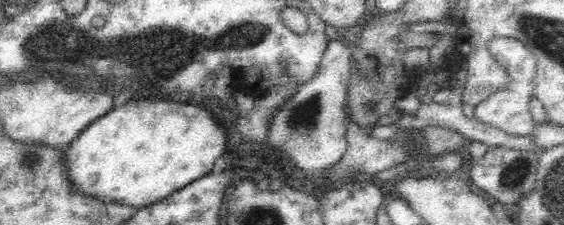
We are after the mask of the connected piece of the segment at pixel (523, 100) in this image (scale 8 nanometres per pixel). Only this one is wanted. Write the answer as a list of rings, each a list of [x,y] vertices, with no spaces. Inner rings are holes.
[[[514,37],[494,38],[487,44],[487,49],[507,69],[511,84],[504,87],[496,97],[488,98],[475,106],[475,116],[482,123],[495,125],[498,129],[510,135],[528,136],[534,127],[534,121],[529,110],[532,95],[532,79],[538,67],[536,56]]]

